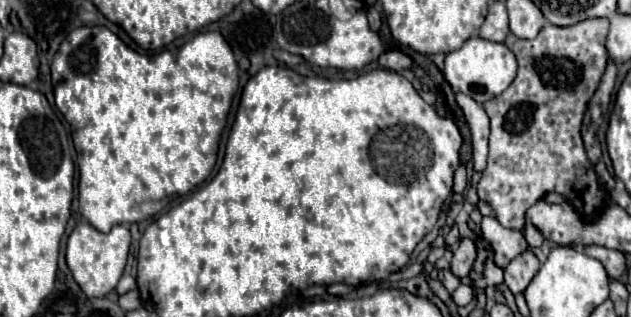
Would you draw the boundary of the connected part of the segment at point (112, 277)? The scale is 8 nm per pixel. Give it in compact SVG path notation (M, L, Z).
M80 222L74 228L74 232L70 234L68 244L66 244L66 262L68 262L68 268L74 276L74 280L78 282L78 286L82 286L82 292L88 298L106 296L116 288L116 284L126 268L130 240L132 240L130 230L126 226L114 226L108 234L98 232L88 222Z

